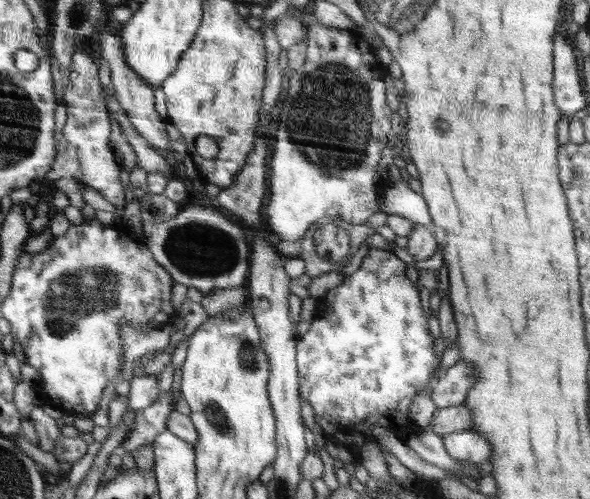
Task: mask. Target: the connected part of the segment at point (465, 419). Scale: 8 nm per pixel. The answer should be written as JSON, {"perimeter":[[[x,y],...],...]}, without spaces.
{"perimeter":[[[459,404],[458,406],[446,407],[443,409],[436,409],[433,414],[432,423],[424,430],[418,429],[418,431],[432,431],[438,436],[442,437],[444,435],[452,434],[453,432],[460,432],[471,428],[473,425],[473,412],[464,404]]]}

